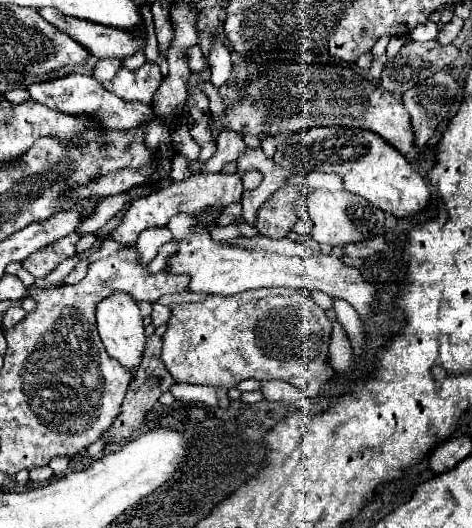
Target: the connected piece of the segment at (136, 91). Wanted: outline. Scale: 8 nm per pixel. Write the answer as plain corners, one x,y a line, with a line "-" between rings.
146,61
138,71
126,71
126,67
122,67
110,83
104,83
104,89
118,95
124,101
150,103
160,83
162,83
162,73
158,65

